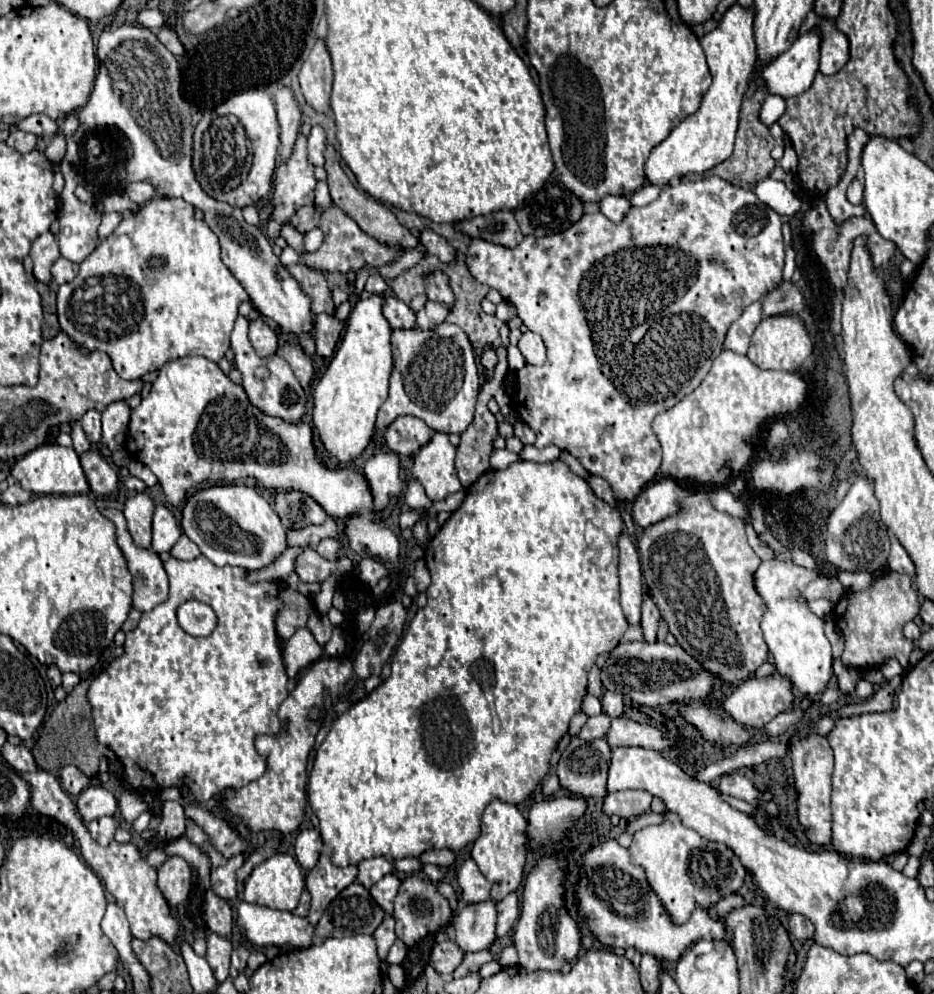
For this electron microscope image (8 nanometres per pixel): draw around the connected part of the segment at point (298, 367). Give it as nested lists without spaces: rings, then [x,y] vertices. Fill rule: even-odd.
[[[286,343],[282,345],[276,355],[280,355],[282,359],[286,359],[286,363],[292,367],[296,379],[300,381],[300,385],[306,389],[312,381],[312,375],[314,375],[314,367],[312,367],[312,361],[310,357],[302,351],[300,345],[294,345],[294,343]]]

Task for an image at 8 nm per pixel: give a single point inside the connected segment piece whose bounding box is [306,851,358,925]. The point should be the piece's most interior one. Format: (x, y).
(325, 881)

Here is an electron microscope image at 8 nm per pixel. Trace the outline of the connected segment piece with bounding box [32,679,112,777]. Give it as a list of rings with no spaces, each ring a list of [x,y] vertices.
[[[82,679],[76,685],[76,689],[62,703],[58,703],[58,707],[54,709],[50,719],[44,723],[42,733],[32,749],[32,755],[40,769],[58,773],[66,765],[76,765],[86,777],[94,777],[98,773],[100,757],[108,757],[112,753],[106,745],[98,743],[98,739],[96,739],[94,719],[90,713],[90,701],[86,697],[88,687],[90,687],[90,679]]]

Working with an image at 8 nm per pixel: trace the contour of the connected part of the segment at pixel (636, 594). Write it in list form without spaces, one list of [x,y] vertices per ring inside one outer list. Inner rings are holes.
[[[628,533],[618,537],[620,549],[620,591],[622,591],[622,609],[628,623],[640,623],[640,603],[642,603],[642,571],[638,551]]]

